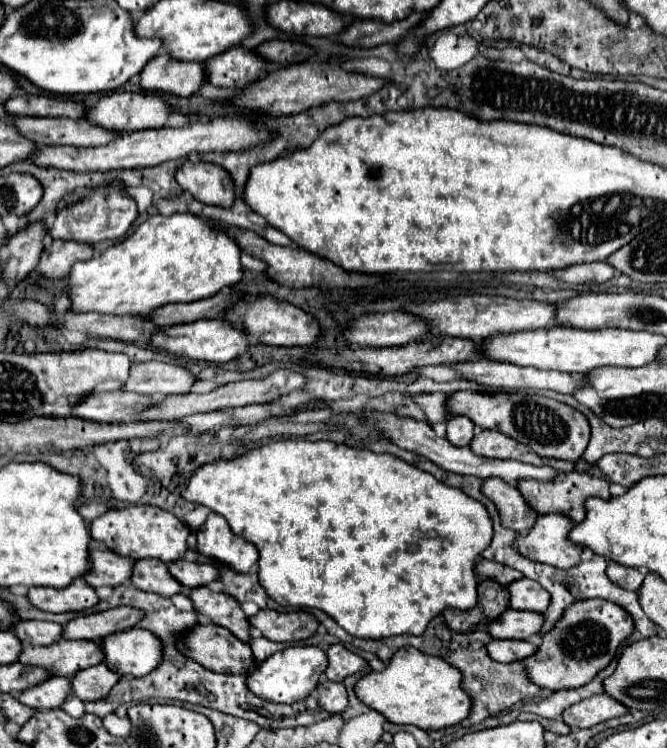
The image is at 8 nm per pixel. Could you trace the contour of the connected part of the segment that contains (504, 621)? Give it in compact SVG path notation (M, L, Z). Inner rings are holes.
M507 609L497 621L489 625L493 639L529 639L543 627L543 615L531 611Z

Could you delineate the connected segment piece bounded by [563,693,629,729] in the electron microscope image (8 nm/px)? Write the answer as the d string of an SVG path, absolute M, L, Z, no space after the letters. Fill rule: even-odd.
M603 693L571 705L563 713L563 721L573 729L587 729L607 719L623 717L627 711L629 709L625 705L619 705L613 697L607 697L607 693Z

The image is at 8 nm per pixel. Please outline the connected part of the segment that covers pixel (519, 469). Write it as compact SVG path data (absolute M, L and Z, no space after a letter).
M367 413L367 417L373 417L379 427L385 431L385 435L399 447L419 453L427 459L431 459L435 465L439 465L445 471L451 473L459 473L459 475L473 475L479 479L489 479L489 477L499 477L503 481L507 481L509 485L517 485L521 479L535 479L539 483L549 483L553 481L559 471L553 467L535 467L529 463L521 463L521 461L501 461L501 459L487 459L487 457L479 457L475 453L471 453L469 447L455 447L451 445L445 437L437 437L433 427L429 423L419 423L413 421L409 417L397 417L397 415L387 415L387 413Z

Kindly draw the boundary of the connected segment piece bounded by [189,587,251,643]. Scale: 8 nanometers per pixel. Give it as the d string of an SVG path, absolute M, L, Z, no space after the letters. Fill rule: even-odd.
M197 587L191 591L191 601L197 609L197 613L203 613L211 617L215 625L221 625L229 629L237 639L249 643L249 617L241 609L239 601L227 593L215 593L209 587Z

